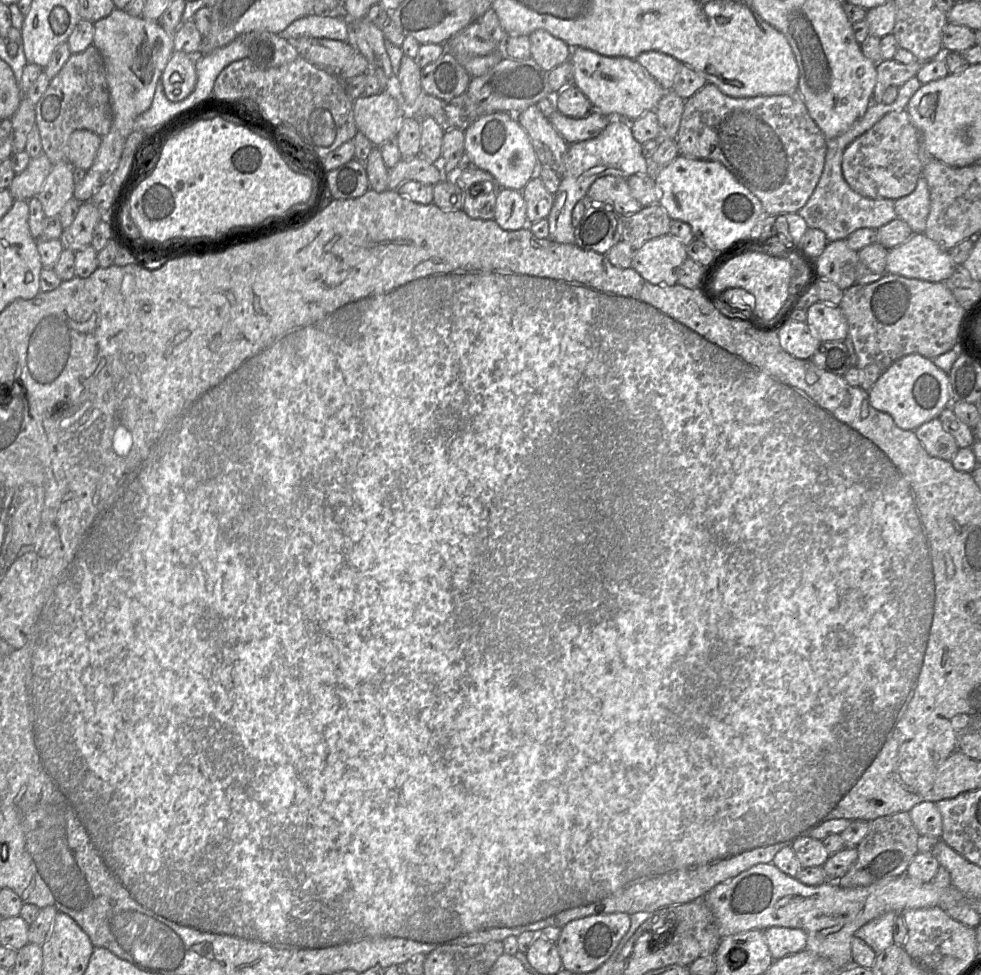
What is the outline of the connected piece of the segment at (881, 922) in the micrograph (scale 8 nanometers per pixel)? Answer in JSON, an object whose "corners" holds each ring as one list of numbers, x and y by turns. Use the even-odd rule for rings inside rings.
{"corners":[[888,912,859,928,854,936,864,940,875,953,894,944,893,924,898,913]]}

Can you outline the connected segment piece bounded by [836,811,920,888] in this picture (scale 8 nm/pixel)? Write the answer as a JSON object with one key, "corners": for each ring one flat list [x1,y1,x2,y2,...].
{"corners":[[908,811,878,817,869,822,869,831,856,846,858,855,848,871,836,883,843,888,868,886,887,878,906,875,906,870,918,853,919,832]]}

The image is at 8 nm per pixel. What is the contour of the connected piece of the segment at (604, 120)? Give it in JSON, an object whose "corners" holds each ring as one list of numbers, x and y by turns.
{"corners":[[555,110,549,116,549,121,551,122,551,124,554,126,554,128,558,131,558,133,563,137,563,139,568,144,573,144,573,143,577,143,577,142,581,142,581,141,585,141,585,140,589,140,589,139,597,137,605,129,605,127,609,124,609,122,612,119,621,119,621,118,609,117,607,115,600,113,597,110,591,111,589,114,587,114,585,117,582,117,582,118,571,118,571,117,563,115,558,110]]}

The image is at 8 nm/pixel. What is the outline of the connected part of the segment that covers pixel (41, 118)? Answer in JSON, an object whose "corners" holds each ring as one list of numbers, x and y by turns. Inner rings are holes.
{"corners":[[91,45,83,52,71,54,61,70,50,80,46,91,35,104,35,123,41,138,42,152,53,165,66,160,66,147,74,131,88,130,100,137,108,134,112,125,110,94,104,60,95,46]]}

